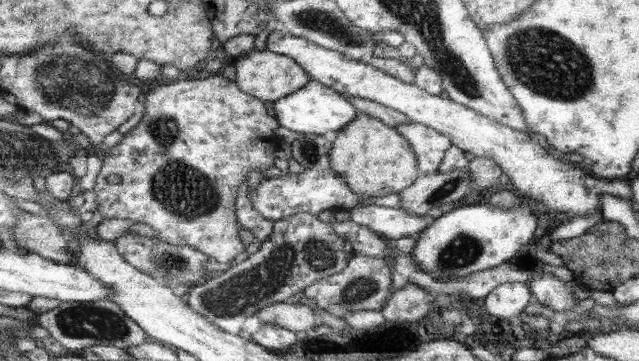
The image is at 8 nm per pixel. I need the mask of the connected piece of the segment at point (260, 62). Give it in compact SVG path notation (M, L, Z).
M253 50L249 54L238 57L236 66L236 82L245 93L250 93L263 101L275 102L291 93L303 89L312 77L305 71L299 62L284 54L274 53L273 50Z

